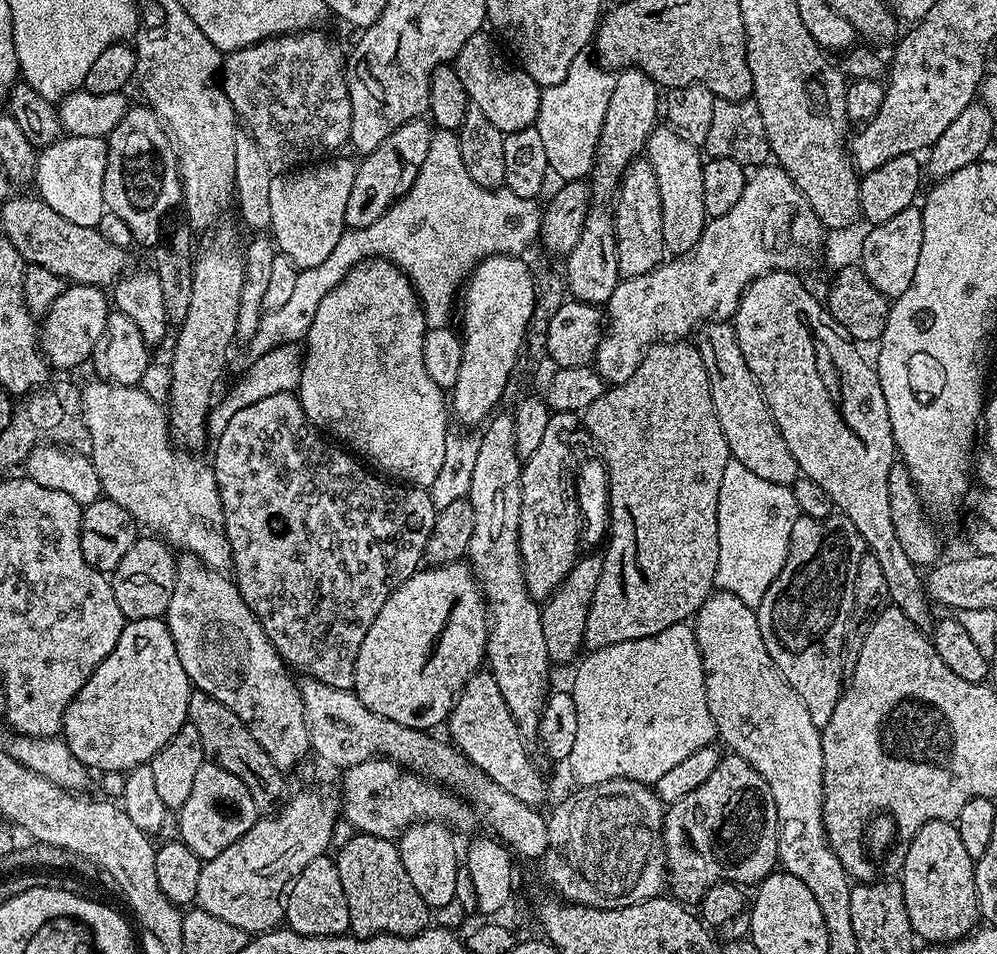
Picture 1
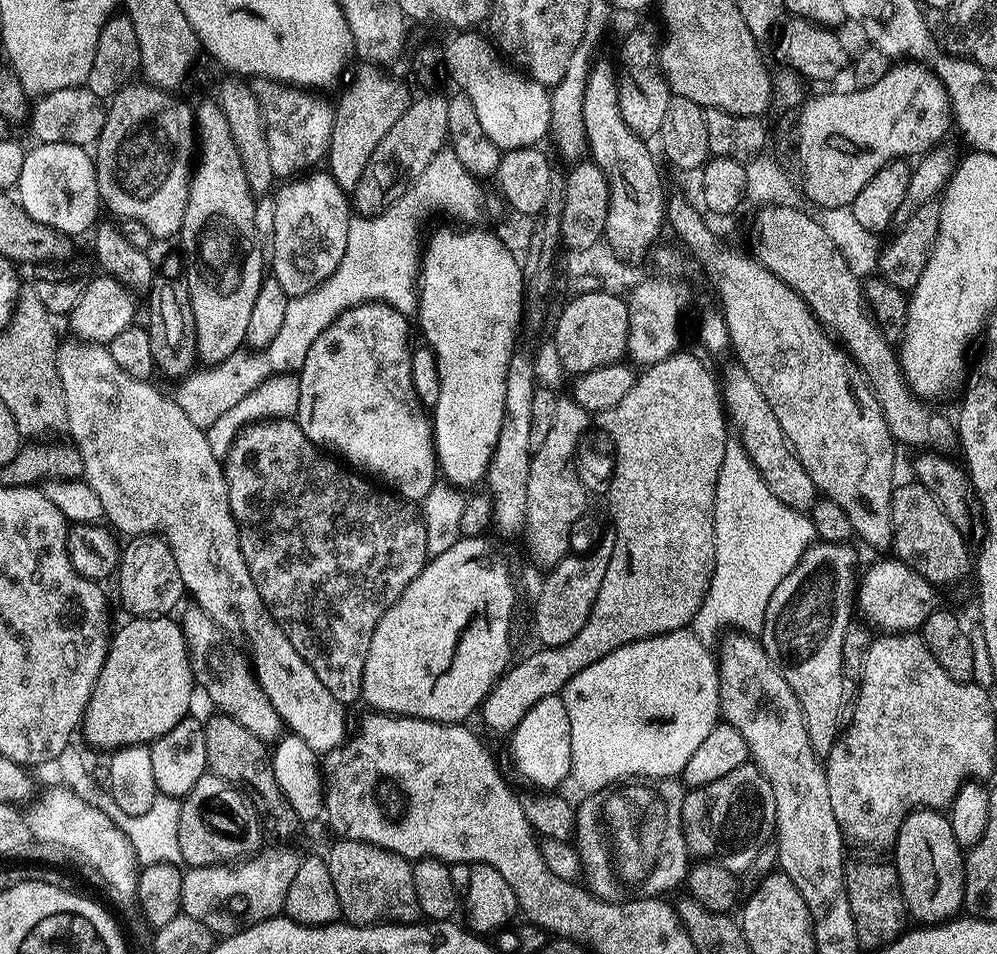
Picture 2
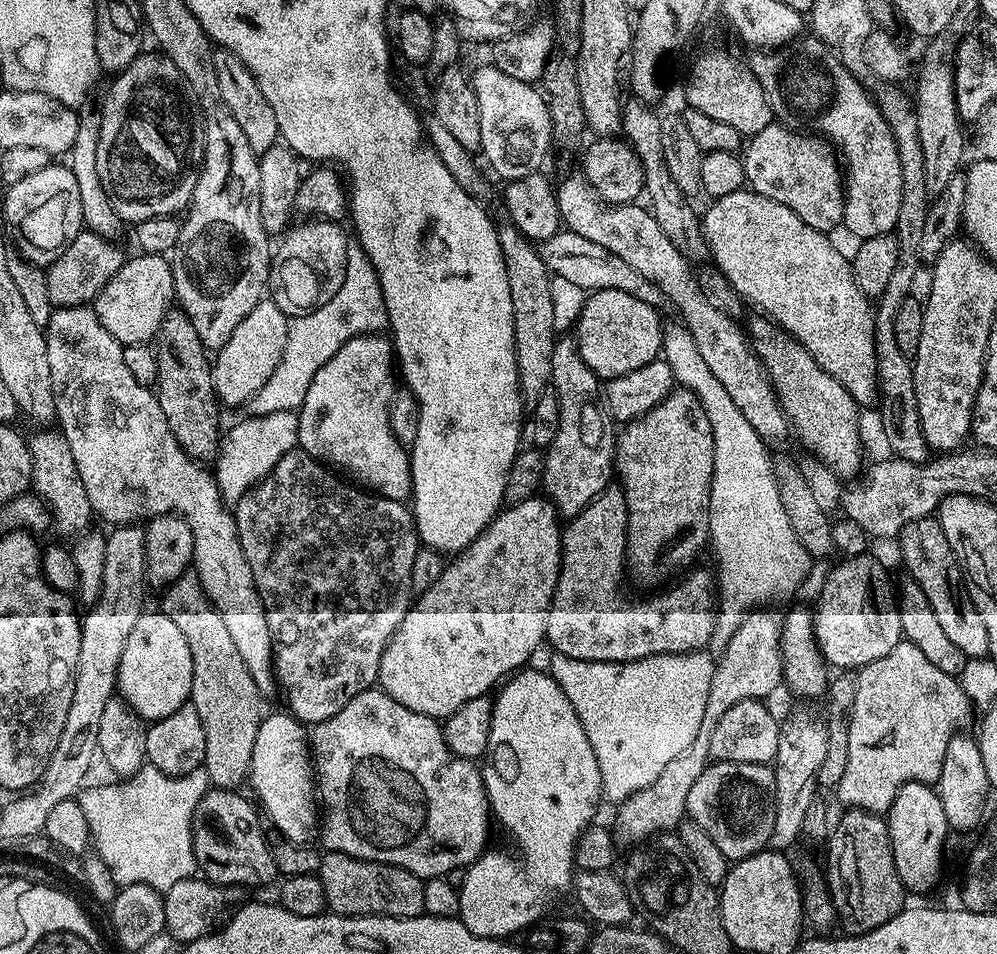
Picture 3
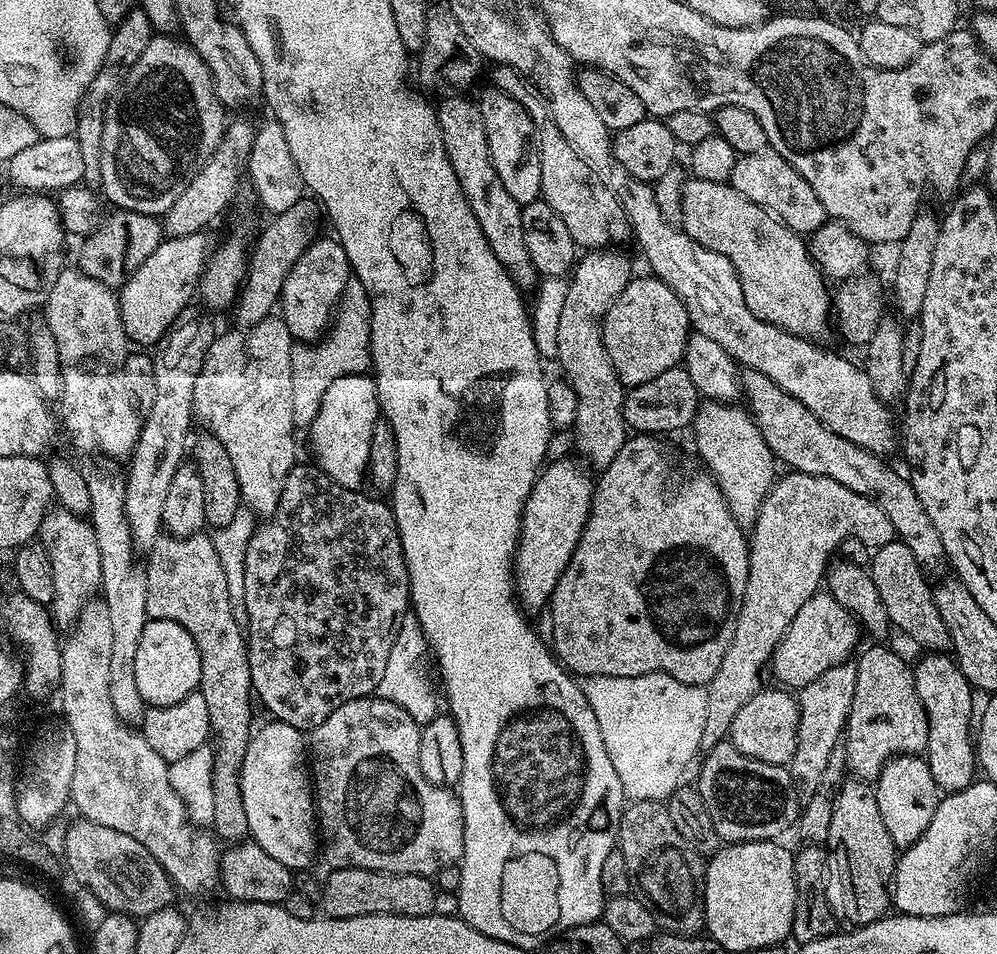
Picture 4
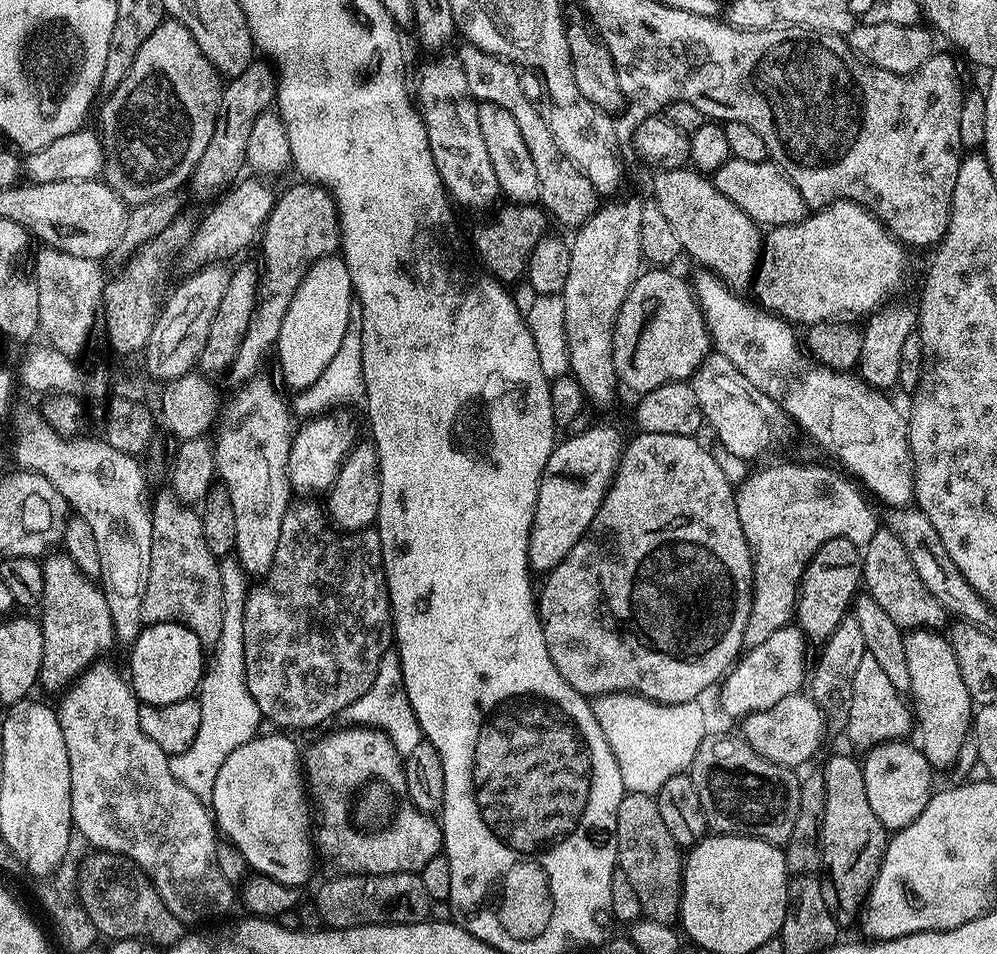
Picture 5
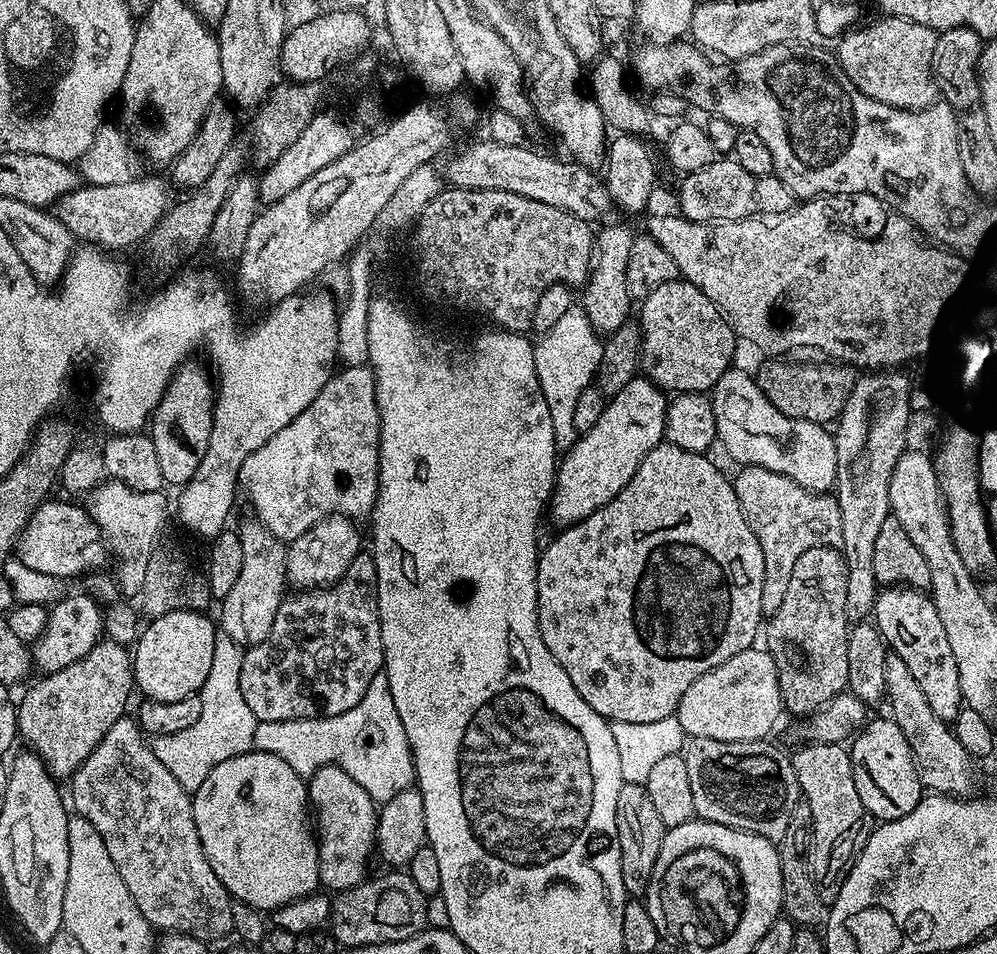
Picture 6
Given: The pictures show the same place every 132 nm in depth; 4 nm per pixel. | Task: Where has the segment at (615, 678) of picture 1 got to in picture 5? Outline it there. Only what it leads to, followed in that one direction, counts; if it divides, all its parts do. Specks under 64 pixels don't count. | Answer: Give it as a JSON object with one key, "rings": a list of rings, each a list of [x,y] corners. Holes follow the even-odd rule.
{"rings":[[[616,692],[591,701],[594,718],[606,734],[606,742],[618,762],[622,782],[628,792],[655,794],[670,778],[691,769],[698,746],[709,735],[708,720],[699,699],[685,704],[659,704],[644,696]]]}

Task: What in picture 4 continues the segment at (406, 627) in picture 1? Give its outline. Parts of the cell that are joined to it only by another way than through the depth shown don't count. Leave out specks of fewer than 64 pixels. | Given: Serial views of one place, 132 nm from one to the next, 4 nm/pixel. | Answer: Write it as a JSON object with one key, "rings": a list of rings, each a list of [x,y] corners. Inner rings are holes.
{"rings":[[[565,458],[545,463],[524,503],[524,513],[520,519],[520,539],[516,541],[514,557],[514,591],[517,601],[525,609],[540,608],[543,604],[545,607],[551,601],[554,586],[558,586],[558,578],[566,570],[578,546],[578,538],[588,521],[594,480],[591,475],[588,477],[589,469],[579,459],[576,459],[577,461],[572,459]]]}

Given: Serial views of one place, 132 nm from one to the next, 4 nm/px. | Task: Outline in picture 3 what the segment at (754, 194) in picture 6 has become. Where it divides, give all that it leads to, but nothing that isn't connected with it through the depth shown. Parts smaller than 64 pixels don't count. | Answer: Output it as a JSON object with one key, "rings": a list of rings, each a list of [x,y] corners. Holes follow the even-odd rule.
{"rings":[[[773,122],[751,136],[742,148],[744,179],[751,191],[790,206],[806,226],[832,234],[836,227],[841,227],[846,207],[846,180],[841,165],[836,165],[837,157],[823,139],[796,131],[800,130]]]}

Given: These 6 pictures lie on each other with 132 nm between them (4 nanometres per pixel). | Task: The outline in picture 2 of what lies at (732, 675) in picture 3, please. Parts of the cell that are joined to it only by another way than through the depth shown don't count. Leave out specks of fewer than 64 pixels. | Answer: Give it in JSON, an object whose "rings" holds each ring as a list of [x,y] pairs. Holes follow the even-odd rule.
{"rings":[[[636,778],[631,782],[620,782],[610,788],[603,788],[597,792],[585,795],[584,801],[578,804],[576,808],[576,834],[574,837],[574,847],[580,854],[580,866],[583,873],[588,876],[587,887],[592,895],[600,900],[609,900],[615,904],[625,904],[627,900],[651,900],[653,898],[663,897],[670,888],[678,884],[683,885],[688,879],[688,870],[690,867],[690,853],[688,843],[684,837],[684,827],[682,826],[682,806],[686,788],[679,779],[676,778],[652,778],[645,782],[643,779]]]}

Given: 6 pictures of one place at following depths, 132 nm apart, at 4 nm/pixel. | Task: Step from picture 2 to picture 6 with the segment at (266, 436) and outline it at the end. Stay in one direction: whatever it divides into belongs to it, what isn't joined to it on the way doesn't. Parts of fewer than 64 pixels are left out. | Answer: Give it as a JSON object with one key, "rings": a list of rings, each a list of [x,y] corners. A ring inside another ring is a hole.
{"rings":[[[370,554],[356,556],[345,574],[335,584],[327,587],[309,587],[307,590],[296,590],[294,594],[285,595],[284,601],[278,606],[278,614],[274,614],[274,626],[270,626],[270,634],[257,644],[251,645],[242,658],[242,698],[246,698],[246,706],[254,710],[257,721],[286,722],[287,720],[312,720],[316,716],[337,716],[346,714],[350,706],[358,706],[362,702],[362,694],[374,682],[374,674],[378,674],[384,666],[384,647],[382,646],[382,626],[378,610],[378,570],[376,559]]]}

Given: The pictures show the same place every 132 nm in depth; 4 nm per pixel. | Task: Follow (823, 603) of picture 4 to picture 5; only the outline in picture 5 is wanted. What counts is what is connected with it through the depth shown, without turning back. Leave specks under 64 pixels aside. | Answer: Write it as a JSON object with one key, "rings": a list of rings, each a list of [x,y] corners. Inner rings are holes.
{"rings":[[[789,626],[778,630],[778,634],[770,634],[766,642],[748,648],[719,685],[721,710],[728,716],[745,718],[774,706],[774,702],[782,702],[782,698],[797,695],[801,691],[800,683],[806,680],[804,644],[806,638],[799,627]]]}

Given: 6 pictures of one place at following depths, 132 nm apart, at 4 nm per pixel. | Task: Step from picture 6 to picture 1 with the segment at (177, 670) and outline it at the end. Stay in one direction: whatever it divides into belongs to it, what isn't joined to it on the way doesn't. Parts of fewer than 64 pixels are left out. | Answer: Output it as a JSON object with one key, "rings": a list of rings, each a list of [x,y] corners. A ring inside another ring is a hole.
{"rings":[[[142,618],[127,621],[110,654],[90,674],[79,694],[66,706],[62,739],[82,762],[85,768],[97,773],[132,771],[139,764],[149,763],[188,719],[188,693],[190,681],[182,662],[178,662],[178,650],[174,638],[170,638],[167,623],[160,618]]]}

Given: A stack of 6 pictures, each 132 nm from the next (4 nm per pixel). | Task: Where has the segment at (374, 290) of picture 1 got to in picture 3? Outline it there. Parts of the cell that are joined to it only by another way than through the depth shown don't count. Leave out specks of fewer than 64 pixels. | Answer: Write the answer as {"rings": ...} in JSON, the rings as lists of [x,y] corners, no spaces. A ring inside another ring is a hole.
{"rings":[[[369,334],[350,338],[350,342],[346,342],[338,354],[334,354],[334,358],[330,358],[330,362],[326,362],[318,374],[314,374],[310,390],[306,390],[306,398],[298,409],[298,438],[299,447],[321,464],[339,470],[345,477],[353,476],[348,477],[353,481],[361,480],[356,481],[361,485],[369,484],[364,486],[377,496],[404,502],[412,494],[412,462],[409,449],[396,440],[391,430],[388,415],[394,393],[392,376],[394,380],[394,349],[387,335]]]}

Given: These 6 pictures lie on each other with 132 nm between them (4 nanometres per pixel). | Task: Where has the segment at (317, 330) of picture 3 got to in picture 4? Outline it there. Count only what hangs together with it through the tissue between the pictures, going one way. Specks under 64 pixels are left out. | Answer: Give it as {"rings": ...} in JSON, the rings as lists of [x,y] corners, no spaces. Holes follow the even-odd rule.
{"rings":[[[349,279],[340,303],[334,309],[334,323],[311,346],[300,346],[292,354],[292,389],[290,406],[292,423],[297,429],[307,430],[318,414],[322,394],[334,382],[334,378],[354,376],[369,371],[372,355],[370,354],[370,310],[372,300],[366,294],[362,282]]]}

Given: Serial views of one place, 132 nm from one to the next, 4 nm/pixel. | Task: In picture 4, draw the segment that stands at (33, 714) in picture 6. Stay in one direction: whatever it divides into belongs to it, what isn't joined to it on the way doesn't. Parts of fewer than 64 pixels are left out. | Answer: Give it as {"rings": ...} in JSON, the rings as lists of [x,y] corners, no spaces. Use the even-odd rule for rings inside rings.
{"rings":[[[56,506],[42,518],[38,540],[50,558],[50,570],[54,570],[54,598],[50,605],[52,619],[57,629],[71,629],[85,604],[93,599],[95,592],[92,591],[100,588],[102,558],[98,554],[96,535],[85,517]]]}

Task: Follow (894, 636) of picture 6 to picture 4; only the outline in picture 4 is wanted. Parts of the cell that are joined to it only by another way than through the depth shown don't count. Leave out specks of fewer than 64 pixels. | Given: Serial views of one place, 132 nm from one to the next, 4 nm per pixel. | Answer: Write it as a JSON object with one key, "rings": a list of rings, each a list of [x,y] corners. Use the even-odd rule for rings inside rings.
{"rings":[[[924,654],[921,656],[924,657],[920,661],[915,661],[912,677],[916,687],[916,696],[922,702],[924,713],[928,719],[926,759],[930,766],[930,774],[934,774],[934,782],[940,788],[941,793],[957,792],[973,784],[978,776],[978,757],[974,741],[969,735],[971,696],[974,689],[951,655]]]}

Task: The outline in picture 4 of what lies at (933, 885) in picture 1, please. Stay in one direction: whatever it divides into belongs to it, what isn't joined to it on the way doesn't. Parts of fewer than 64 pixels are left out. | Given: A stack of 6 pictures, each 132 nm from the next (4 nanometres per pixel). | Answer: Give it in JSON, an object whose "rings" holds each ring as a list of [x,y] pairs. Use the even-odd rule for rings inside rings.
{"rings":[[[920,754],[892,757],[876,777],[874,787],[882,822],[897,849],[903,850],[918,842],[918,838],[926,834],[926,826],[930,826],[930,818],[934,818],[934,810],[938,810],[942,799],[940,788],[934,782],[934,774],[930,774],[927,759]]]}

